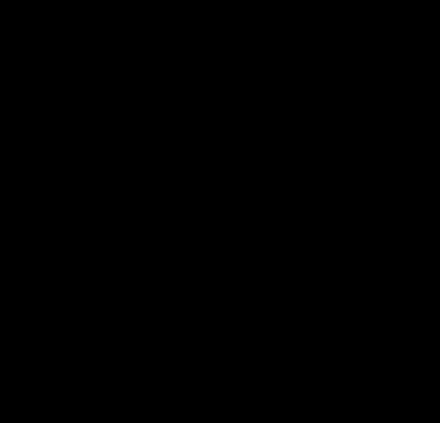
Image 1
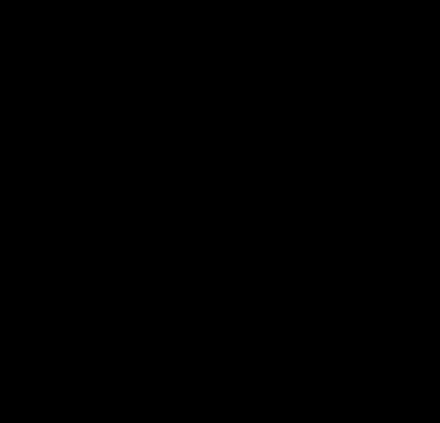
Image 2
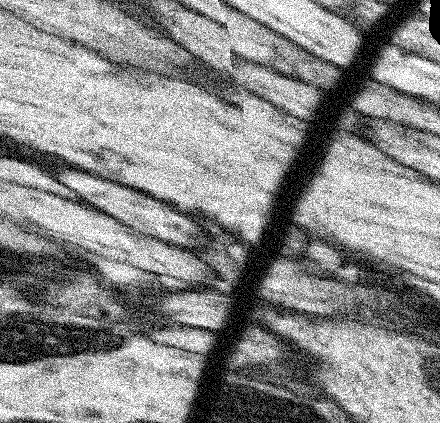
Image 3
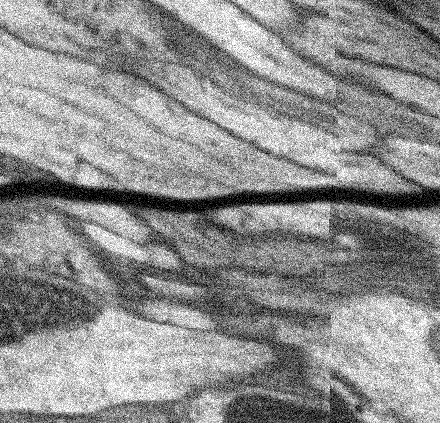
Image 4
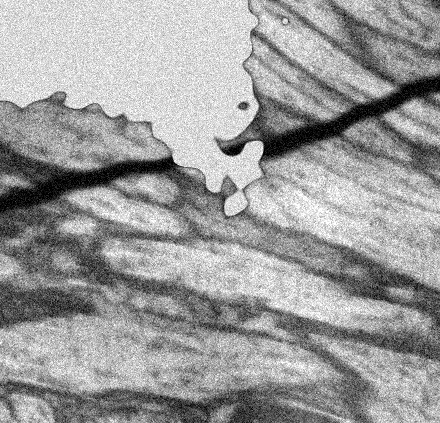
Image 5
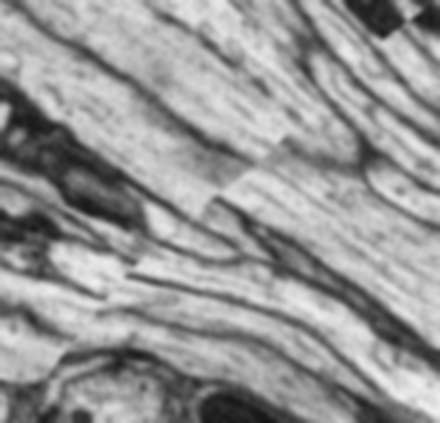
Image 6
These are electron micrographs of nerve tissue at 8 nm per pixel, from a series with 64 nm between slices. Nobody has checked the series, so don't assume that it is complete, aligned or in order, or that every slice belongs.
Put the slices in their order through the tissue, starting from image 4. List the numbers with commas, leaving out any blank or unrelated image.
4, 3, 5, 6

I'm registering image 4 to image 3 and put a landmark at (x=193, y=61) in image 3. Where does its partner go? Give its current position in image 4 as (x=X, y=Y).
(x=176, y=68)

